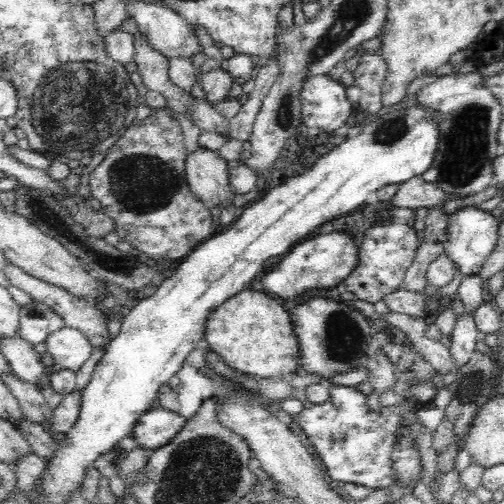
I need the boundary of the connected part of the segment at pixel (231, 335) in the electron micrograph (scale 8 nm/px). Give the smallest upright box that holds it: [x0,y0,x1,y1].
[202,287,297,380]

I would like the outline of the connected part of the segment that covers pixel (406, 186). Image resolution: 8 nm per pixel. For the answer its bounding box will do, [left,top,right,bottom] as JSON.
[390,176,460,210]

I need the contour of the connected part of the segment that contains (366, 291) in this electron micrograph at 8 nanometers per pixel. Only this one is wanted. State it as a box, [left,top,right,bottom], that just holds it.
[341,219,420,304]

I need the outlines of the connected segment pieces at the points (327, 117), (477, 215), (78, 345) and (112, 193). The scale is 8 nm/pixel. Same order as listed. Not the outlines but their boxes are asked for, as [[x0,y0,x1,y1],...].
[[301,72,354,134],[444,206,501,278],[45,326,93,372],[90,108,216,264]]

